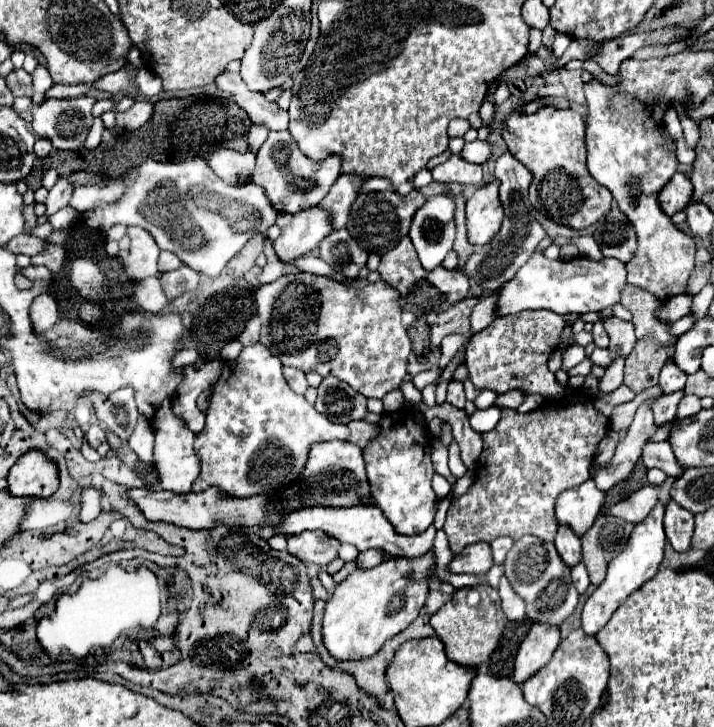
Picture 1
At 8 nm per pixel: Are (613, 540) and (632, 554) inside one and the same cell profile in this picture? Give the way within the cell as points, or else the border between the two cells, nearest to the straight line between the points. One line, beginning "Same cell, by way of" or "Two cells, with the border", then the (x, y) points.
Two cells, with the border (597, 586), (601, 585), (601, 583), (603, 583), (603, 581), (606, 579), (609, 563), (628, 545), (630, 534), (633, 532), (635, 524)

